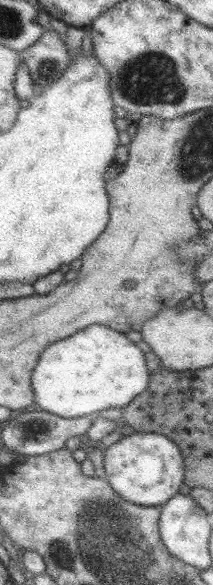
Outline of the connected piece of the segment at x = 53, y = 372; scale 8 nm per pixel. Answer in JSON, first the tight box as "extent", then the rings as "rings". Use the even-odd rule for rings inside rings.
{"extent":[31,324,150,418],"rings":[[[91,324],[66,340],[47,344],[31,376],[34,410],[74,418],[99,410],[124,407],[146,390],[150,378],[144,352],[124,333],[102,324]]]}

